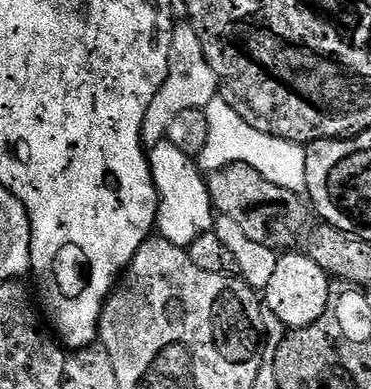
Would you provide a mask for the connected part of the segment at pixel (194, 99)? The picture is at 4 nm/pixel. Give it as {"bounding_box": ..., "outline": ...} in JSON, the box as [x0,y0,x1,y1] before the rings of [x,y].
{"bounding_box":[142,24,219,148],"outline":[[[189,24],[175,25],[172,32],[172,48],[168,52],[168,76],[164,80],[160,92],[156,92],[156,96],[152,96],[152,104],[148,104],[148,108],[144,112],[144,124],[142,125],[143,147],[149,148],[163,142],[168,132],[168,124],[172,124],[172,119],[179,112],[201,110],[213,98],[217,97],[219,97],[218,77],[216,76],[216,72],[212,72],[212,64],[208,64],[208,60],[204,56],[204,48],[200,48],[200,36],[196,36],[196,32]]]}

